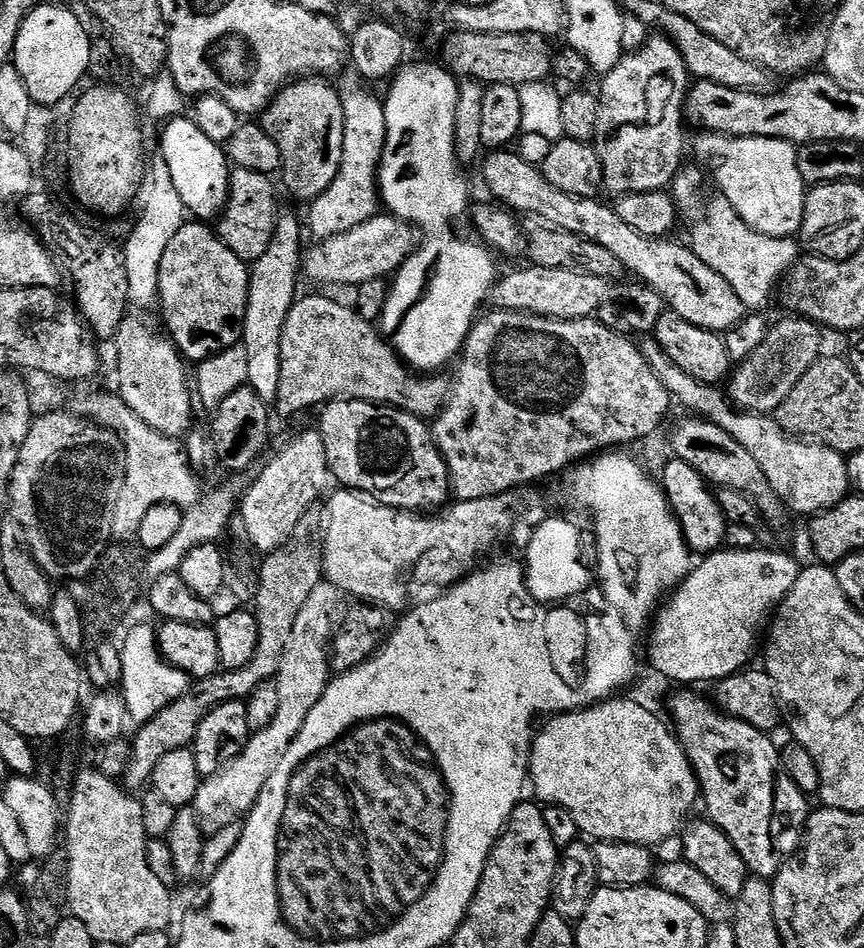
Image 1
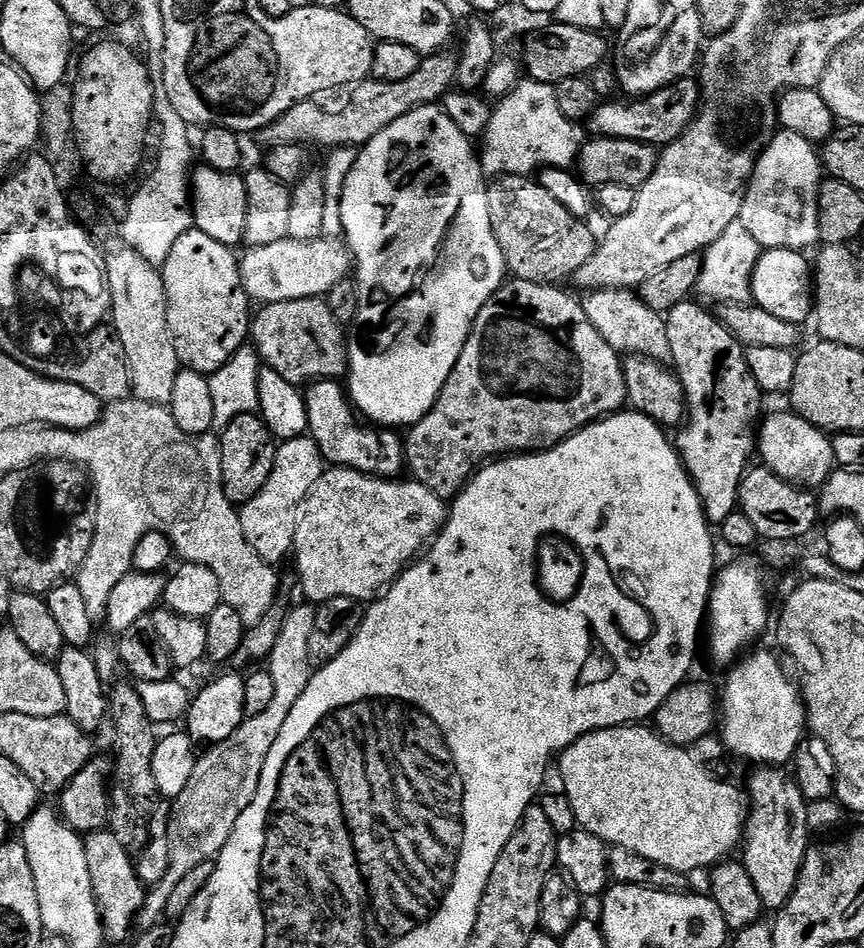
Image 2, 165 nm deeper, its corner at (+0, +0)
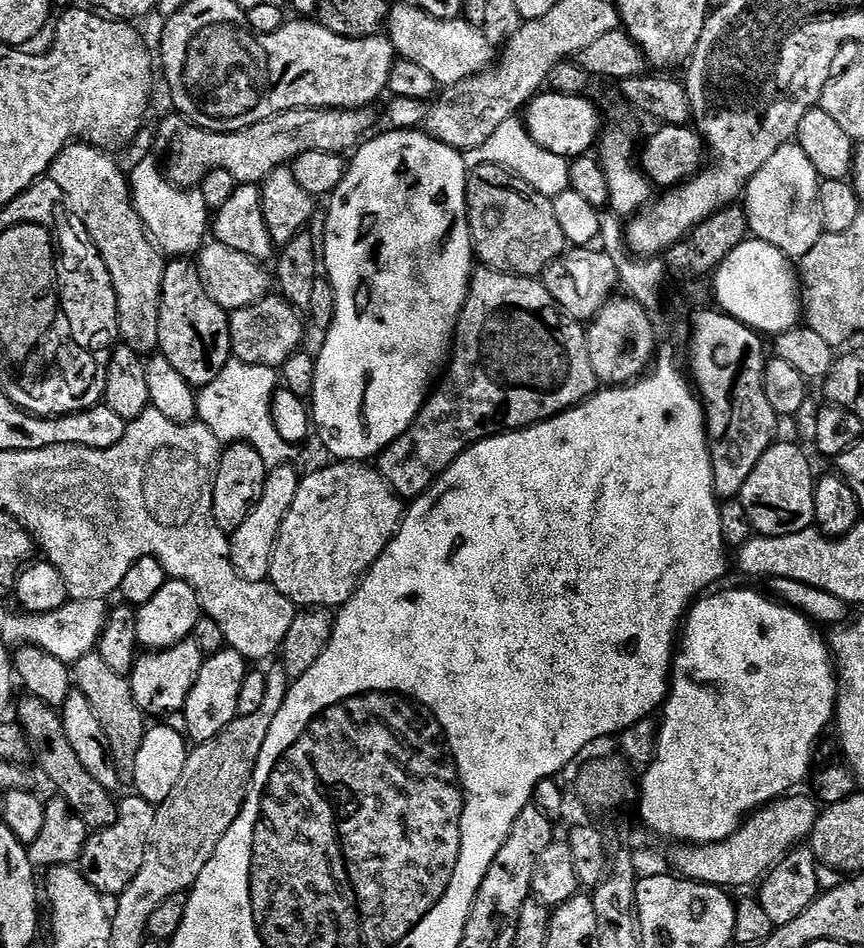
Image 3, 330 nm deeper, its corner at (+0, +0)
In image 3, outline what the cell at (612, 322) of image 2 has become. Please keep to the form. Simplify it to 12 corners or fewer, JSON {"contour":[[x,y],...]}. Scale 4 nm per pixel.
{"contour":[[569,247],[542,273],[556,308],[595,320],[621,287],[613,259]]}

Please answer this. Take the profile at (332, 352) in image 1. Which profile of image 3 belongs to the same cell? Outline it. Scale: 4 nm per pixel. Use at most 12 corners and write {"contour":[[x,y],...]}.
{"contour":[[269,294],[228,317],[232,355],[279,369],[305,321]]}

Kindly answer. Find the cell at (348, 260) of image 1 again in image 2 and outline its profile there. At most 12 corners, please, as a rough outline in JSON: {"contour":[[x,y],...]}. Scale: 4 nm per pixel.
{"contour":[[340,238],[248,248],[257,305],[324,298],[354,261]]}

